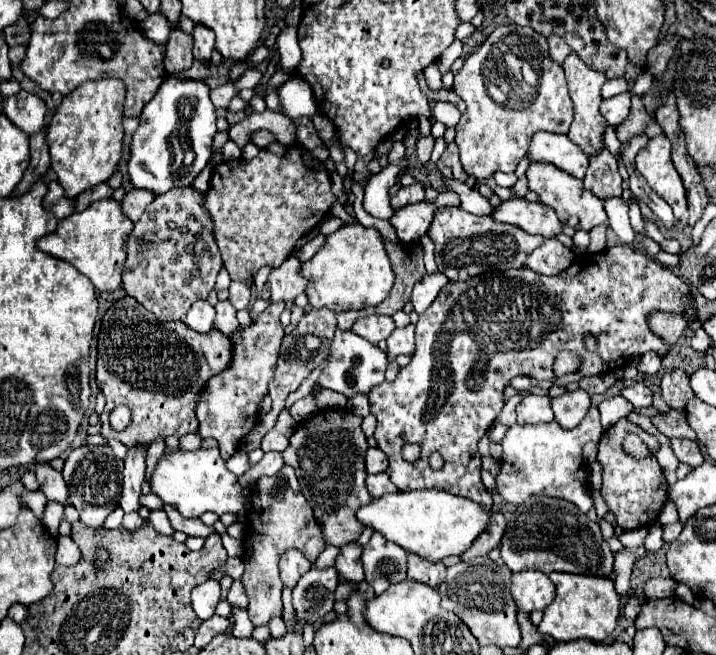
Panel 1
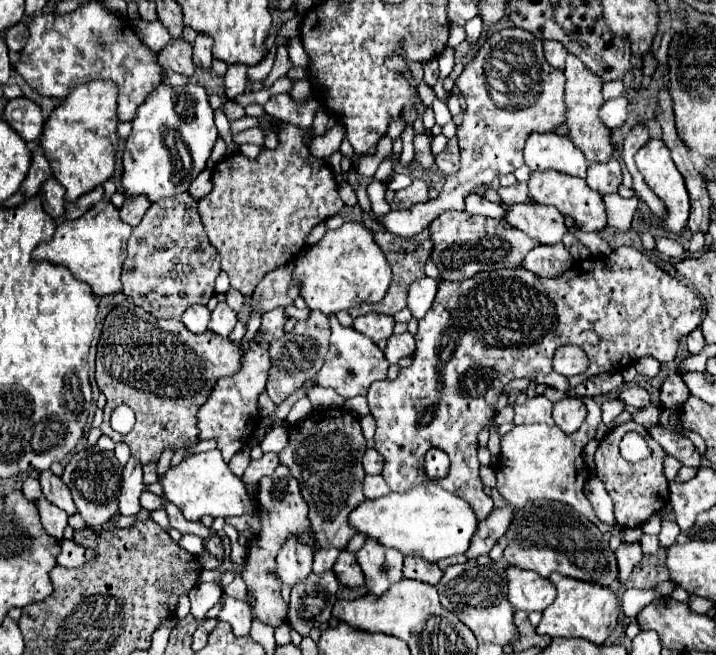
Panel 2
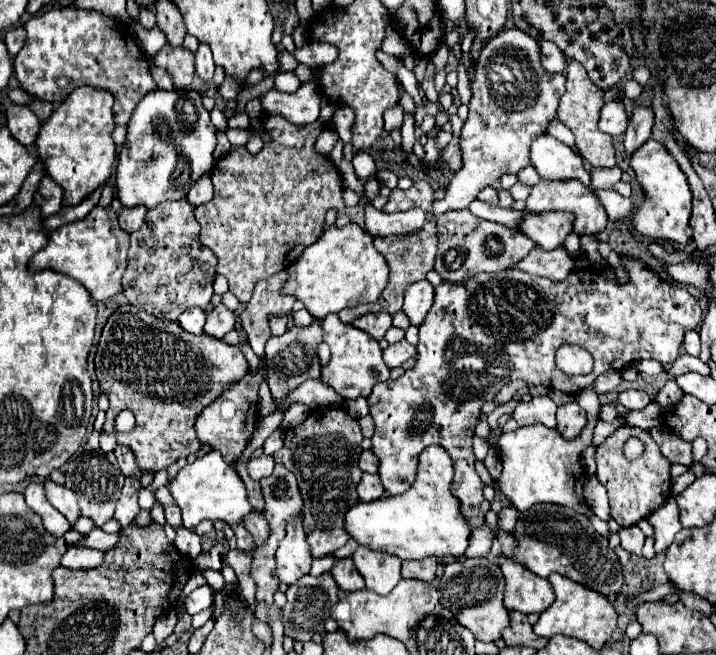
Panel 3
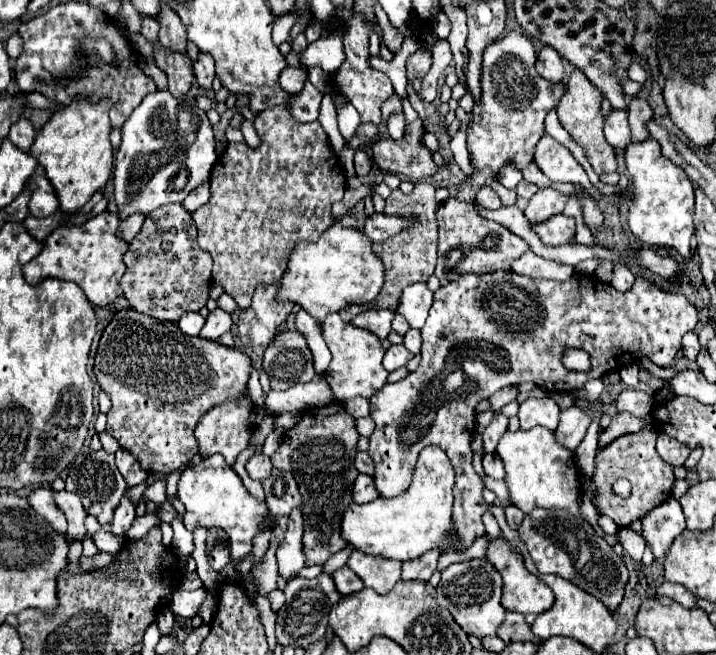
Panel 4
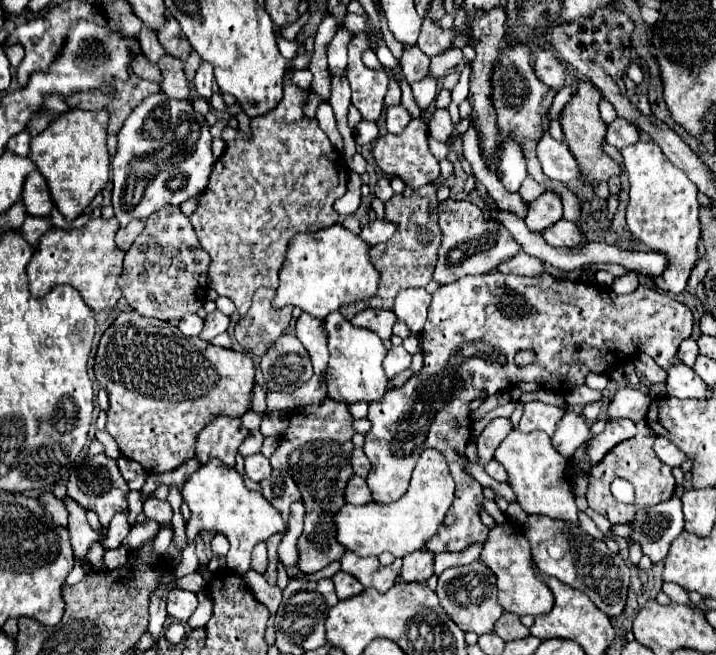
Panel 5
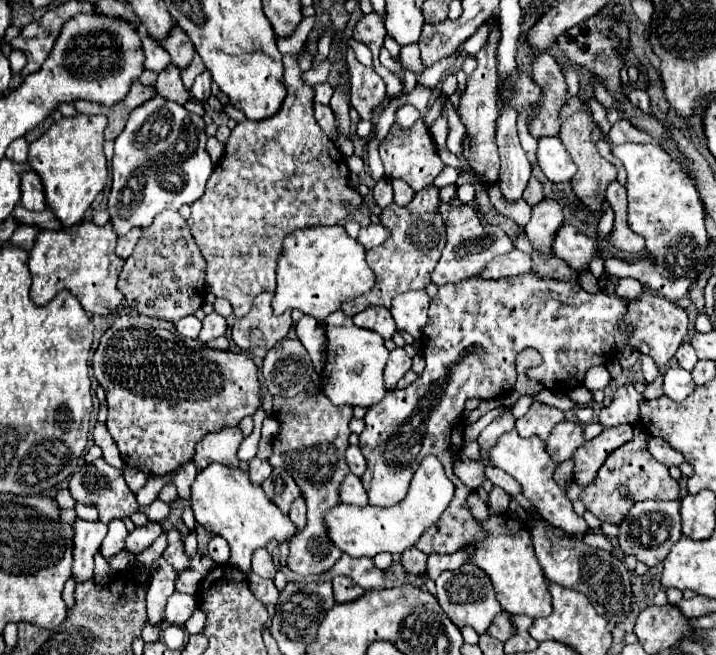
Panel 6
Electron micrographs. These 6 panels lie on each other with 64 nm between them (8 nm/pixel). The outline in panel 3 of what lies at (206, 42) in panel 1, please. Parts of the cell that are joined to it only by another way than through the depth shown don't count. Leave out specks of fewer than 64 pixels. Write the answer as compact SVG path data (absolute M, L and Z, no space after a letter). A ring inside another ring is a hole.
M200 42L198 50L196 50L196 60L194 60L194 64L196 64L196 74L198 74L204 82L210 82L212 76L214 76L214 68L216 68L216 66L214 66L212 52L210 52L208 44L202 44L202 42Z

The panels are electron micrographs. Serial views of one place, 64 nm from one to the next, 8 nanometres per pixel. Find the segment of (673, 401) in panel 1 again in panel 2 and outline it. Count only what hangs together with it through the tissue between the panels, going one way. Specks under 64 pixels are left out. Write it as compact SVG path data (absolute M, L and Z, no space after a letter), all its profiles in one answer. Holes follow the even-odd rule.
M674 372L664 380L662 392L660 392L660 400L662 400L664 408L680 410L684 406L684 402L688 400L688 396L690 396L690 392L688 392L680 372Z

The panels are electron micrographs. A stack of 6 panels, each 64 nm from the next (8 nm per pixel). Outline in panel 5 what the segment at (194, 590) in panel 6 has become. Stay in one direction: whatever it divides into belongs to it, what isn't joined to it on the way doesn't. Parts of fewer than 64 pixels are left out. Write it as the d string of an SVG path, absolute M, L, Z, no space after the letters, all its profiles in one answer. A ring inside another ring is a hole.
M196 572L194 576L184 576L184 578L180 578L180 580L176 582L176 586L182 588L182 590L200 592L200 590L204 590L204 580L202 580L202 576Z

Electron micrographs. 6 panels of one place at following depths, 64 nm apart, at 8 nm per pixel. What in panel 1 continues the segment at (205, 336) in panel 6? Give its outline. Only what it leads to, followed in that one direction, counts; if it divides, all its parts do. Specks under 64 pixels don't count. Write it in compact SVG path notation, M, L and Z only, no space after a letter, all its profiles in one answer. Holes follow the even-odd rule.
M224 300L216 304L216 318L214 318L214 328L220 330L222 334L230 336L236 328L238 328L238 320L236 320L236 308Z

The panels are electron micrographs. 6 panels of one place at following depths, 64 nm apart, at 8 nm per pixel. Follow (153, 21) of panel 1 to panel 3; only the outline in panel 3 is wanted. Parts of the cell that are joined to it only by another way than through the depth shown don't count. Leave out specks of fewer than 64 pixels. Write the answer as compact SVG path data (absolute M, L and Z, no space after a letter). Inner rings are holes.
M134 22L132 36L136 36L136 42L140 42L140 48L146 54L156 54L164 46L164 40L166 40L166 34L158 26L148 30L140 22Z

